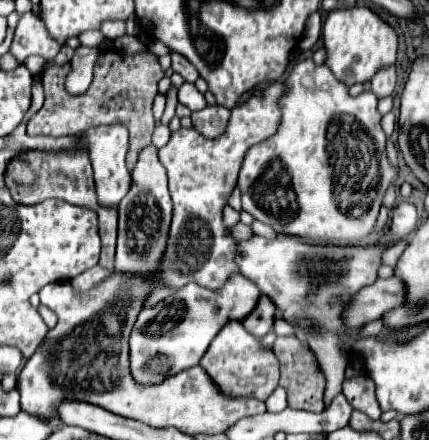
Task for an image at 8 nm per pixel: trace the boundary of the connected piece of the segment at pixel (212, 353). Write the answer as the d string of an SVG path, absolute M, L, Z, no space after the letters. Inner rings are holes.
M241 322L227 324L223 332L217 334L217 340L207 348L201 358L201 366L217 382L217 386L229 396L255 396L265 400L269 412L281 412L287 406L287 396L283 392L273 392L279 382L279 360L273 350L265 348L259 338L251 336ZM273 392L273 394L271 394Z

